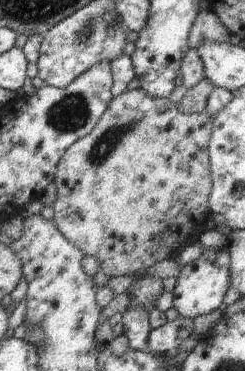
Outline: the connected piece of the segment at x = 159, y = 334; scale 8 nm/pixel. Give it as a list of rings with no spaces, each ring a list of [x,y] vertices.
[[[179,315],[173,321],[167,321],[160,327],[151,329],[147,352],[162,355],[175,353],[181,342],[192,332],[194,332],[193,319]]]

